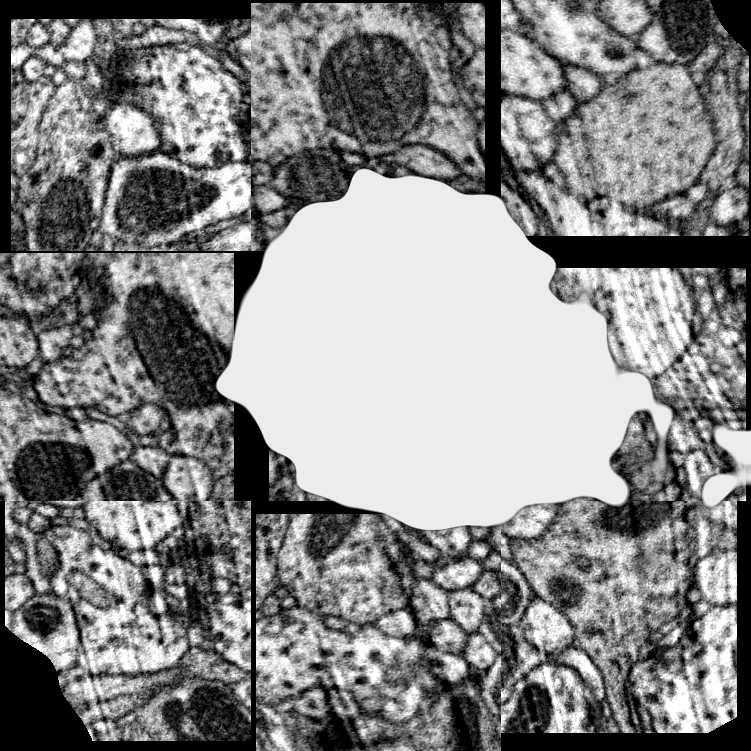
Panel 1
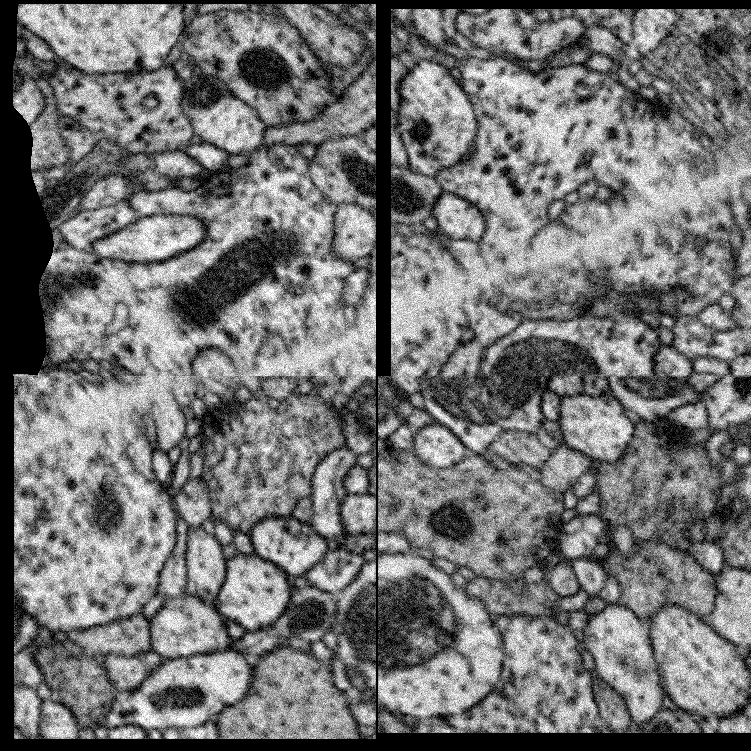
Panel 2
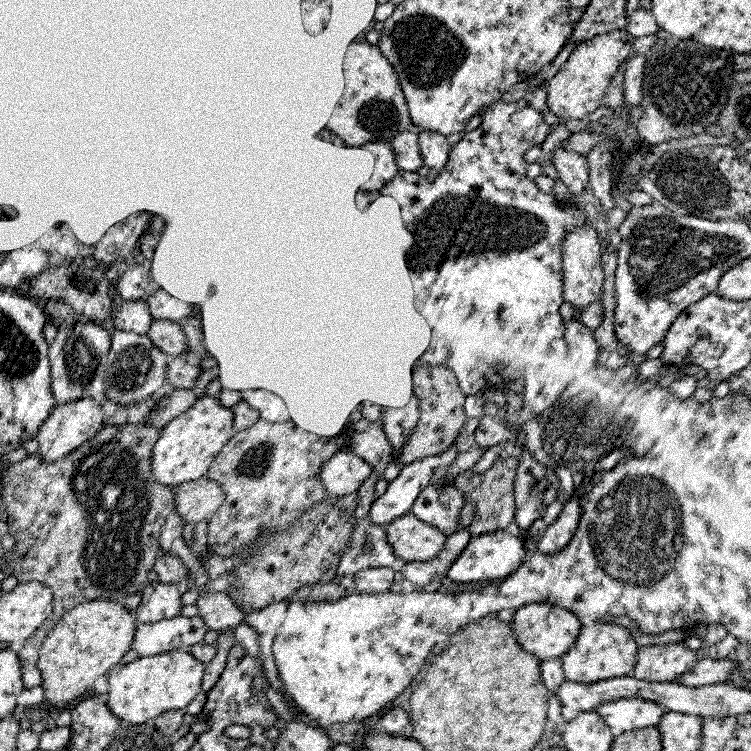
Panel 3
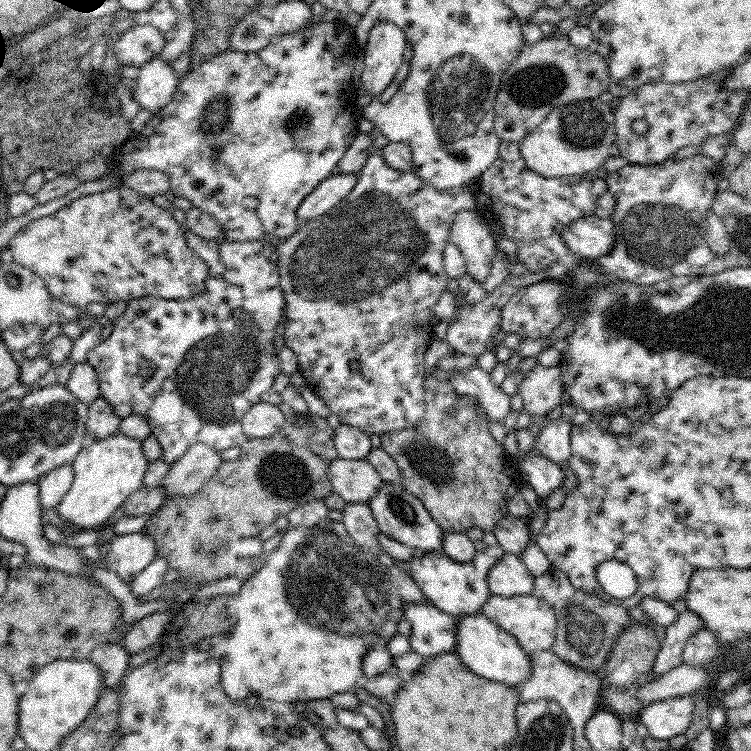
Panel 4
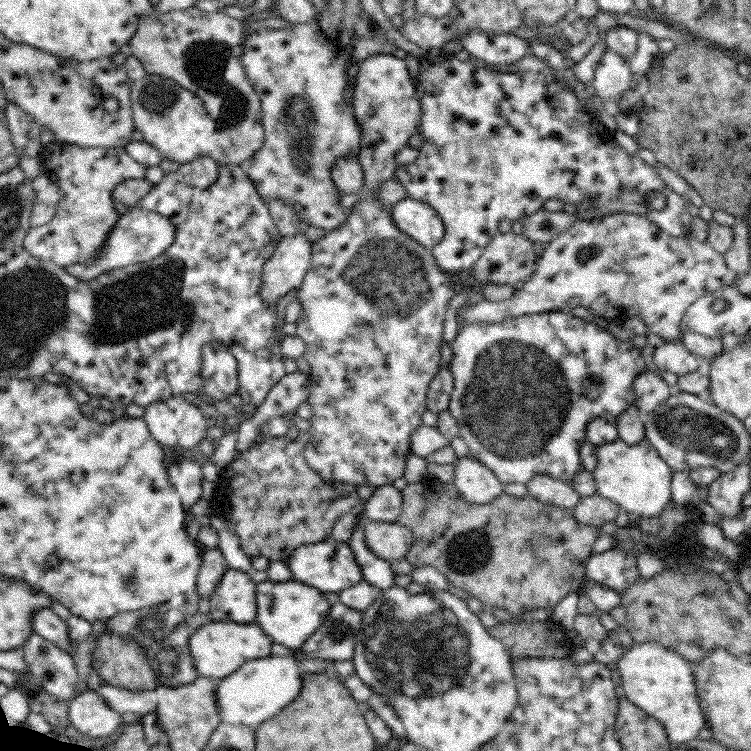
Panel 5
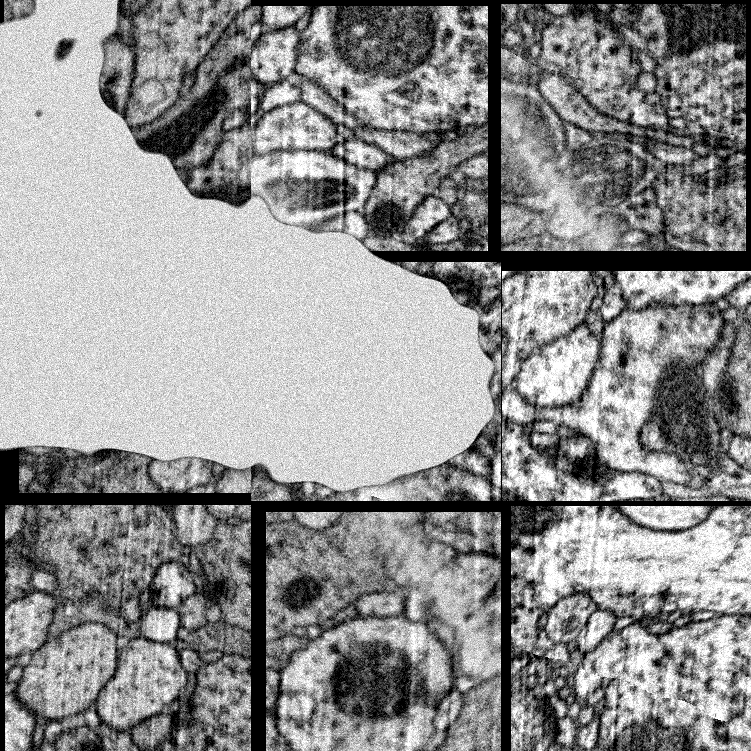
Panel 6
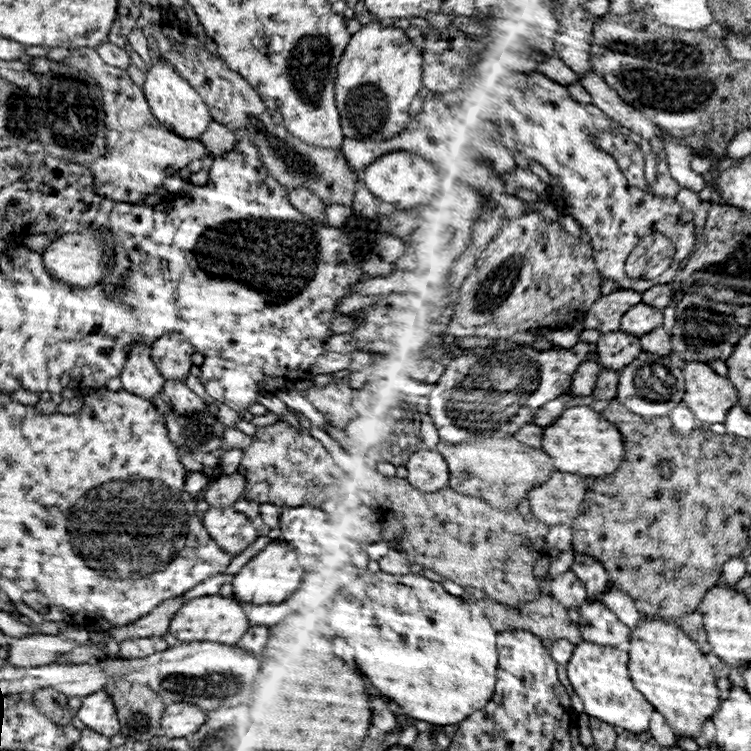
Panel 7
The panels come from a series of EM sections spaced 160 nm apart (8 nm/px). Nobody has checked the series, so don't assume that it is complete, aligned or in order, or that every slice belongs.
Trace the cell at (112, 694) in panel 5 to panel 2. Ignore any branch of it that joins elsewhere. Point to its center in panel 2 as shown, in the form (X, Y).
(183, 693)

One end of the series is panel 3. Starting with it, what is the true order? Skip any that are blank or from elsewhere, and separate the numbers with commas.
3, 1, 7, 6, 2, 5, 4

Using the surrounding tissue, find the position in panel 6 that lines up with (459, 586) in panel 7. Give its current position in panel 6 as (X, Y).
(314, 627)

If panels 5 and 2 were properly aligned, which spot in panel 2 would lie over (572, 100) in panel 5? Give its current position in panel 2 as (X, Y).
(613, 71)

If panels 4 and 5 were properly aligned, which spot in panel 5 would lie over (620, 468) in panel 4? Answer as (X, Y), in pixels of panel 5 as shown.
(108, 467)

